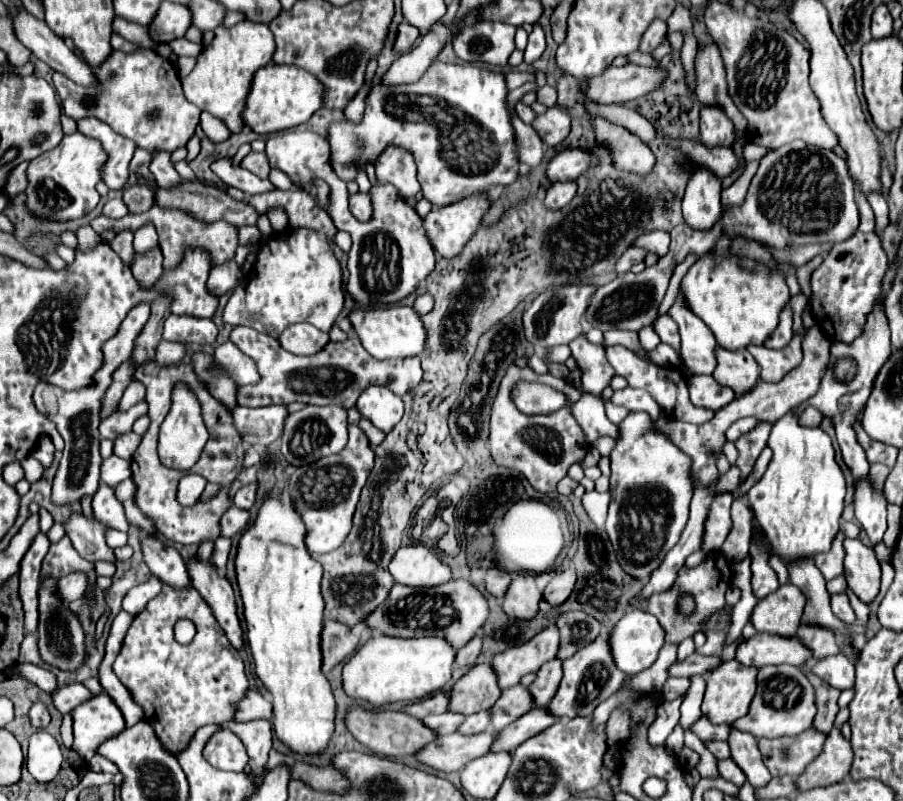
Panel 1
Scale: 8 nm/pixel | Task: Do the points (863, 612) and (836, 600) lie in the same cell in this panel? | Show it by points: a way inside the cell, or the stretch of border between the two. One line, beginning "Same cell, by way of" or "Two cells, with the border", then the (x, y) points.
Two cells, with the border (845, 593), (848, 596), (850, 605), (853, 608), (853, 611), (856, 615), (857, 623)

